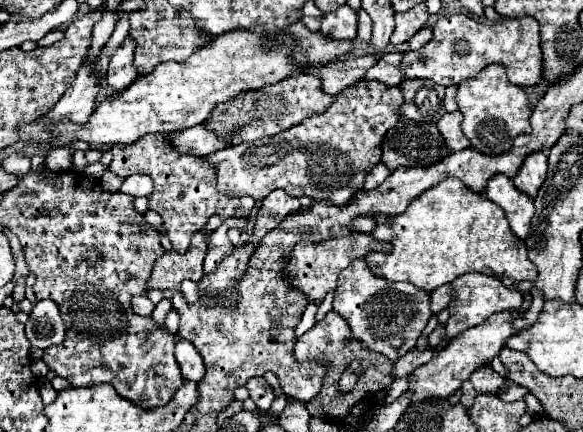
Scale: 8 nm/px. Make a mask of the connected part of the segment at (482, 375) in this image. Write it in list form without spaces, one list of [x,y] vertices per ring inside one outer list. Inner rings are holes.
[[[482,366],[474,370],[470,376],[470,382],[476,388],[476,392],[492,392],[492,394],[496,394],[506,384],[506,380],[498,372],[494,372],[490,366]]]

